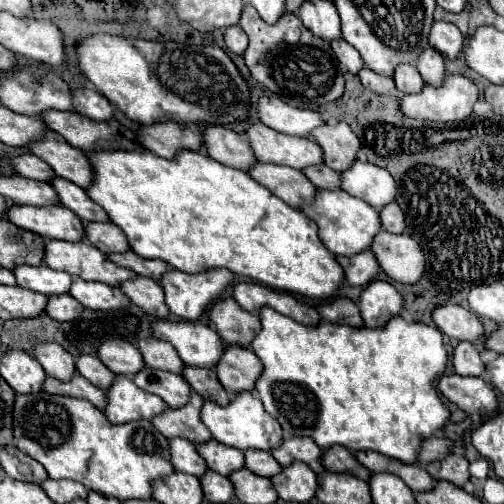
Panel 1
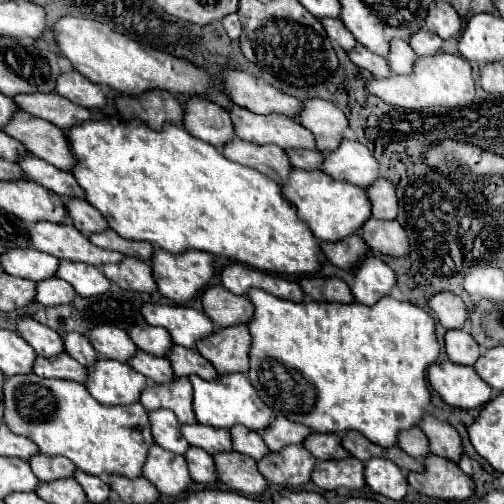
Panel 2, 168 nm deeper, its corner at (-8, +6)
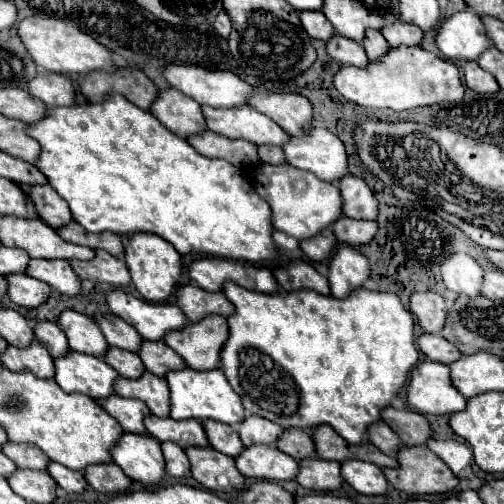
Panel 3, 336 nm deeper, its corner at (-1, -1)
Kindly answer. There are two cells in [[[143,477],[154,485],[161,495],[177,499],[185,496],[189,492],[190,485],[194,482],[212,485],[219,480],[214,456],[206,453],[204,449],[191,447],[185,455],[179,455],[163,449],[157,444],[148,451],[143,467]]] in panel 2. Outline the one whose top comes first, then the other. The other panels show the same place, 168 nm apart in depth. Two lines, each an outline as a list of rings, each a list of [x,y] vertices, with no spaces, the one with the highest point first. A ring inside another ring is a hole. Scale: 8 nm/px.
[[[154,445],[149,449],[143,467],[143,477],[149,481],[161,495],[181,498],[189,492],[195,481],[188,472],[188,462],[179,455]]]
[[[191,447],[185,453],[184,457],[188,462],[190,477],[196,483],[212,485],[212,483],[216,483],[219,480],[214,456],[206,453],[204,449]]]

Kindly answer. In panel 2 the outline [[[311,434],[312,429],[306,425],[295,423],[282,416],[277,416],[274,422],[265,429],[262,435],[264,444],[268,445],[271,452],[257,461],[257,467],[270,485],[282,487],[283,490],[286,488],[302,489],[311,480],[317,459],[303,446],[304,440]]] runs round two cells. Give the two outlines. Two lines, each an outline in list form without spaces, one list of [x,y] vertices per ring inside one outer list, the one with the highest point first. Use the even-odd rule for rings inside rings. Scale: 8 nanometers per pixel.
[[[277,416],[274,422],[265,429],[262,436],[264,444],[268,445],[271,452],[278,452],[288,445],[303,445],[304,440],[311,434],[312,429],[306,425]]]
[[[288,445],[257,461],[258,471],[270,485],[302,489],[312,478],[317,459],[303,445]]]

